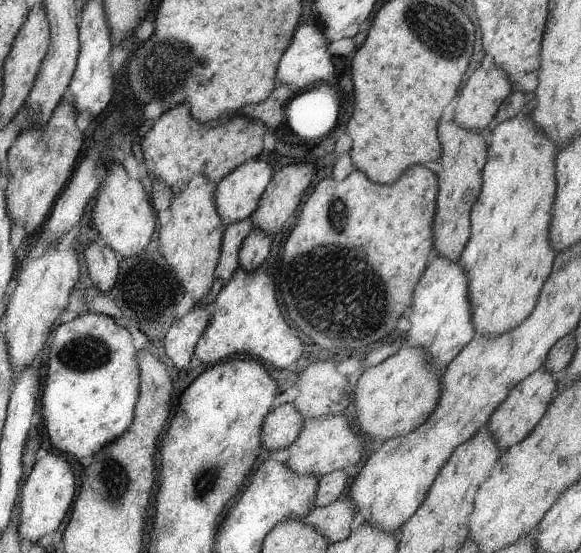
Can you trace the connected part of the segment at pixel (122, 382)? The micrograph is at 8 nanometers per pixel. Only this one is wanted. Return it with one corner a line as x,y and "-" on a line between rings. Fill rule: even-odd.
82,310
76,317
68,321
59,322
50,334
50,352
48,352
48,366
46,368
46,377
48,378
48,384
44,386
42,392
42,432
49,434
50,442
54,445
54,448
58,448
60,452
63,452
63,456
76,456
76,458
88,458
88,456
94,456
99,450
102,450
108,443
114,442
117,438
120,438
122,434
128,430
132,419
135,415
135,406
139,397
139,384
140,384
140,371
137,363
137,342
132,336
131,332
124,327
118,326
111,318
98,315
96,313
90,313
88,310

